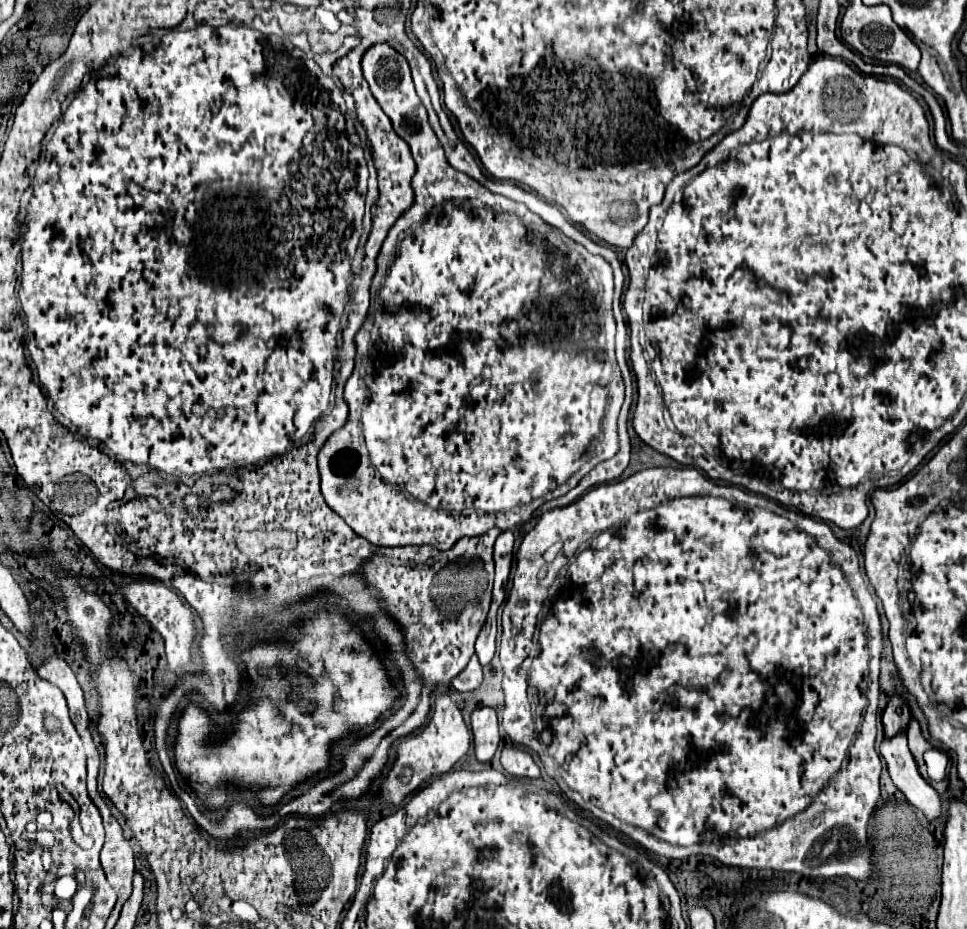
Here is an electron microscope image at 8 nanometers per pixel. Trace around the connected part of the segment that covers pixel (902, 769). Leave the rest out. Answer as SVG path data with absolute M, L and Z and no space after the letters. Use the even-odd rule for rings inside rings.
M899 732L893 738L881 742L881 756L887 762L889 776L895 786L905 794L905 798L919 810L925 812L929 820L941 816L941 802L937 790L921 776L915 758L907 746L907 734Z

